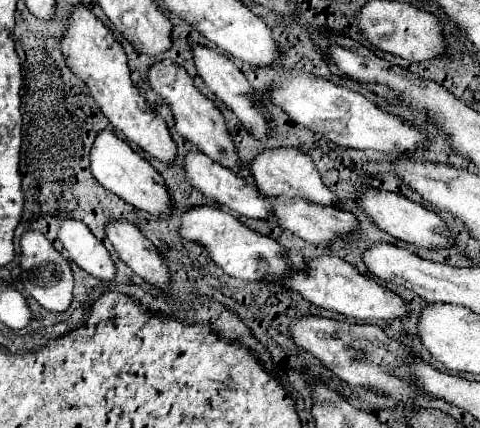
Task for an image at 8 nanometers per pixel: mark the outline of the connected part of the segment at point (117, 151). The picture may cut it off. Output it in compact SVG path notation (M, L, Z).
M99 131L93 145L91 145L91 173L93 177L111 193L119 195L121 199L125 199L129 205L149 211L153 215L169 215L171 211L171 199L169 193L165 189L165 181L163 177L155 171L155 167L139 157L127 141L115 137L111 131Z

